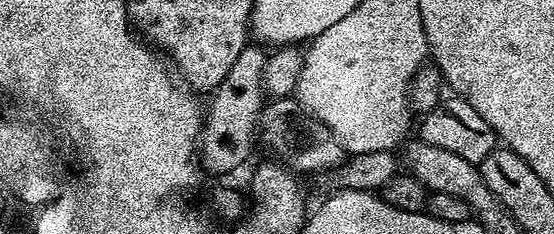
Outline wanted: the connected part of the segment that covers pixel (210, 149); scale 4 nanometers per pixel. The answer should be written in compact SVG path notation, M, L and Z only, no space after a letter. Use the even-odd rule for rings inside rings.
M246 44L243 52L231 64L227 76L217 89L212 91L213 103L208 103L203 116L203 127L199 139L199 160L206 171L213 174L229 174L237 170L253 154L253 142L259 138L261 112L265 108L267 95L263 85L266 51L257 44Z

